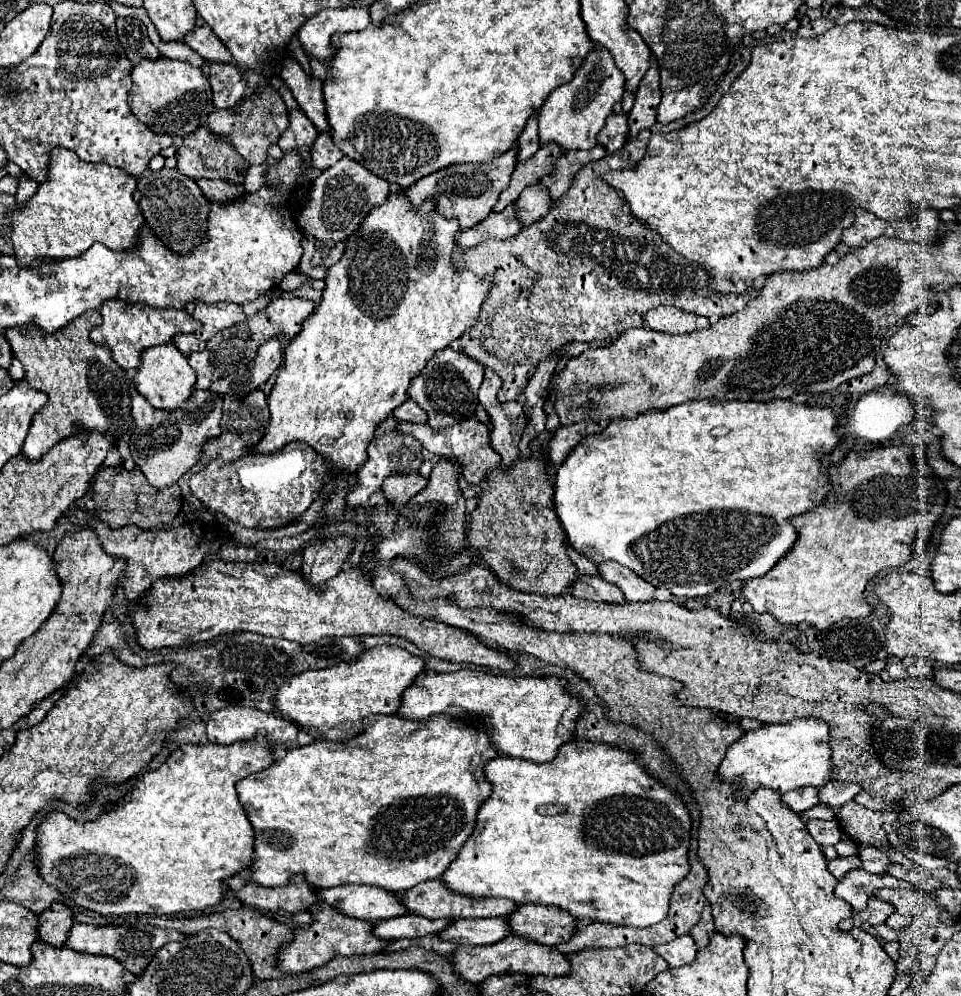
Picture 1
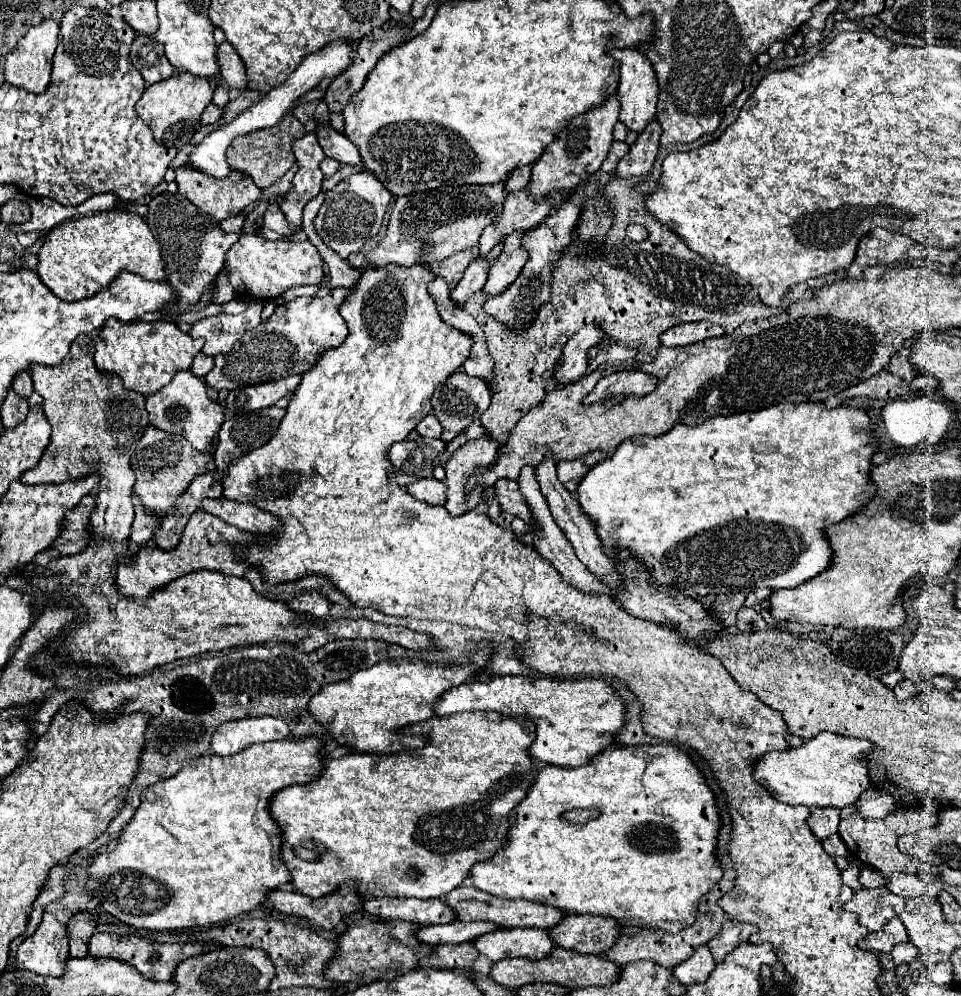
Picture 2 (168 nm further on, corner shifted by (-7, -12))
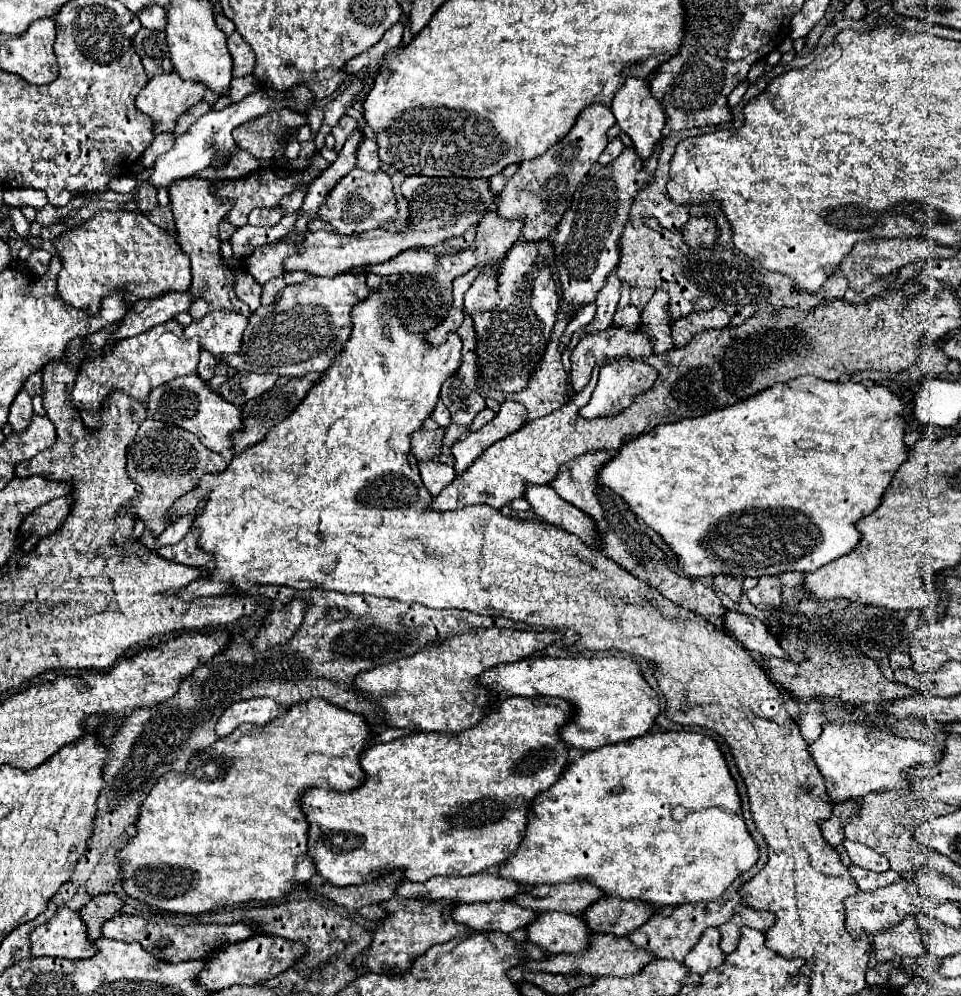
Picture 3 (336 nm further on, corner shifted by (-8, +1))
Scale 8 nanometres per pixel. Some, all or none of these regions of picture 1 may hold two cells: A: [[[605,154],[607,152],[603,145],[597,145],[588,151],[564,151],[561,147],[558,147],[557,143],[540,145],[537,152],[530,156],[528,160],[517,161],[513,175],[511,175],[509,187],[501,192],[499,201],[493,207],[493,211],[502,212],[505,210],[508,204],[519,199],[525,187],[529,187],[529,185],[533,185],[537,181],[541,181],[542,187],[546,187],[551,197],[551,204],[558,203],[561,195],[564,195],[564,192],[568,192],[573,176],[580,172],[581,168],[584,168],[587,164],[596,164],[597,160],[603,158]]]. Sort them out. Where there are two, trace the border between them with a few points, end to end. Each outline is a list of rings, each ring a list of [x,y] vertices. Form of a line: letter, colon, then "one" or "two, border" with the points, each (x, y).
A: two, border (563, 150), (556, 158), (552, 170), (539, 180)

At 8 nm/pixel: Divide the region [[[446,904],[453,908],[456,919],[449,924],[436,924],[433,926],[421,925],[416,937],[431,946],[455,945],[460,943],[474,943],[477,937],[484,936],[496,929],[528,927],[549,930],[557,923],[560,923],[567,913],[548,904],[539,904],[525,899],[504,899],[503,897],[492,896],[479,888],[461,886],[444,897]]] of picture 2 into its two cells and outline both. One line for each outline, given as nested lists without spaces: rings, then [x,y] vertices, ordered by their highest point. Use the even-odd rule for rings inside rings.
[[[461,886],[444,897],[446,904],[453,908],[456,919],[462,921],[485,921],[498,924],[501,928],[528,927],[549,930],[560,923],[567,913],[548,904],[539,904],[525,899],[504,899],[492,896],[479,888]]]
[[[454,920],[449,924],[421,925],[416,937],[421,942],[435,947],[446,944],[474,943],[477,937],[494,932],[500,927],[492,922]]]

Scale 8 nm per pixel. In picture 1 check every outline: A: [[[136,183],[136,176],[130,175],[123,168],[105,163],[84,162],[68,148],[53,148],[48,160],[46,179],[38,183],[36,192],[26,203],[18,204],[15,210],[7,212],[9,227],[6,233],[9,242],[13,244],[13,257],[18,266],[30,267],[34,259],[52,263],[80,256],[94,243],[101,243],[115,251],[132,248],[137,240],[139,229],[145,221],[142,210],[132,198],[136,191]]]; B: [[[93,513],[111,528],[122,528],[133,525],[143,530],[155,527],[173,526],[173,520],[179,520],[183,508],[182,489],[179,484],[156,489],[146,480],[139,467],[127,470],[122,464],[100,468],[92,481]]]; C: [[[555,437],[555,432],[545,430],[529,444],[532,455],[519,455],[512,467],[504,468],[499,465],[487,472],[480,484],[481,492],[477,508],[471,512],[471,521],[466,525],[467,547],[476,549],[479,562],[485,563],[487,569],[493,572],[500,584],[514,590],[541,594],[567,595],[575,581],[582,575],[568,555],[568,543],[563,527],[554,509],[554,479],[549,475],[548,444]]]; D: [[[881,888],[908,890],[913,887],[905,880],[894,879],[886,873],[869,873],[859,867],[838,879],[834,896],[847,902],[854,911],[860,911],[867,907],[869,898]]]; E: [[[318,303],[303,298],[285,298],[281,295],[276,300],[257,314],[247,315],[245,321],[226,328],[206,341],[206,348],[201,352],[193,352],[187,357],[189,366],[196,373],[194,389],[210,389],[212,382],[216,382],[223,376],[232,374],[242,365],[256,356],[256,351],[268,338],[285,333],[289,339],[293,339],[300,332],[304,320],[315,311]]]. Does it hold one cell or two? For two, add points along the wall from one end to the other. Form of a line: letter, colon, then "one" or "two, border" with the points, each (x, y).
A: one
B: one
C: one
D: one
E: one

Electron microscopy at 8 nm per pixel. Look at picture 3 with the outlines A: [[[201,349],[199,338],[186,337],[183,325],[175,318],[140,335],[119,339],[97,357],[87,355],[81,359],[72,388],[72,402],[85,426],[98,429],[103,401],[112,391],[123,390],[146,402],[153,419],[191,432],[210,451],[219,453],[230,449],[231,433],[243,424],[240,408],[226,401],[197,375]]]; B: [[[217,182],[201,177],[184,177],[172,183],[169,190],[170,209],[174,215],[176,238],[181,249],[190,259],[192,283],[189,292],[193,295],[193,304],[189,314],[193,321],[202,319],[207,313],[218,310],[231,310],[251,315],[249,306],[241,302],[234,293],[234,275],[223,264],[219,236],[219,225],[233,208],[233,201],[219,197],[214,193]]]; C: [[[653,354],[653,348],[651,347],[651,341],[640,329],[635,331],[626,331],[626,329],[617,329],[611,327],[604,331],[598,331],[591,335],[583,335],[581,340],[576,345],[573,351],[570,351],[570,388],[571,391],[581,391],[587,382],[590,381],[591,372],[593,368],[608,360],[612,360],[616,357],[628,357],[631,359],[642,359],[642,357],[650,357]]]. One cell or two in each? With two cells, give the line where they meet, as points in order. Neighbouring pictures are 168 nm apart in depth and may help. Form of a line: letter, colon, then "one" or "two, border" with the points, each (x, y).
A: two, border (195, 372), (177, 376), (155, 386), (148, 393), (146, 402)
B: one
C: one

